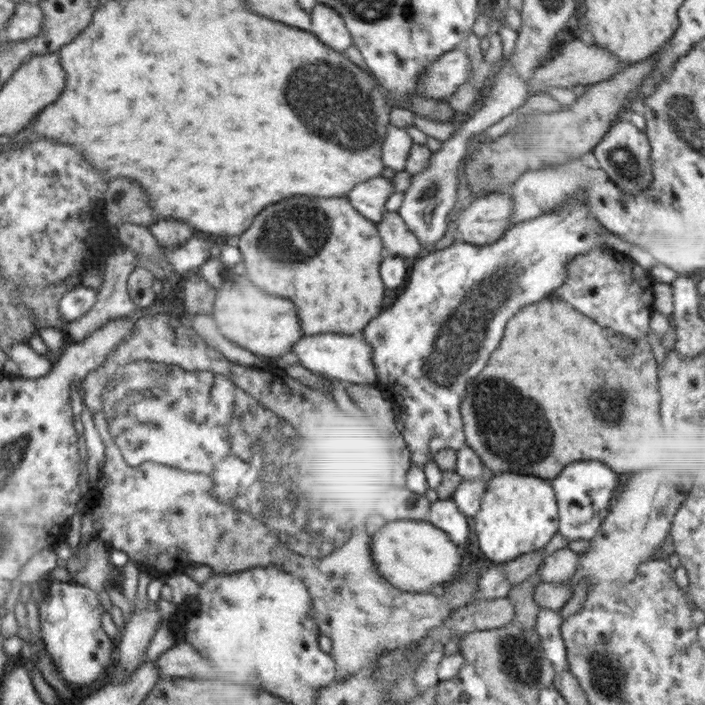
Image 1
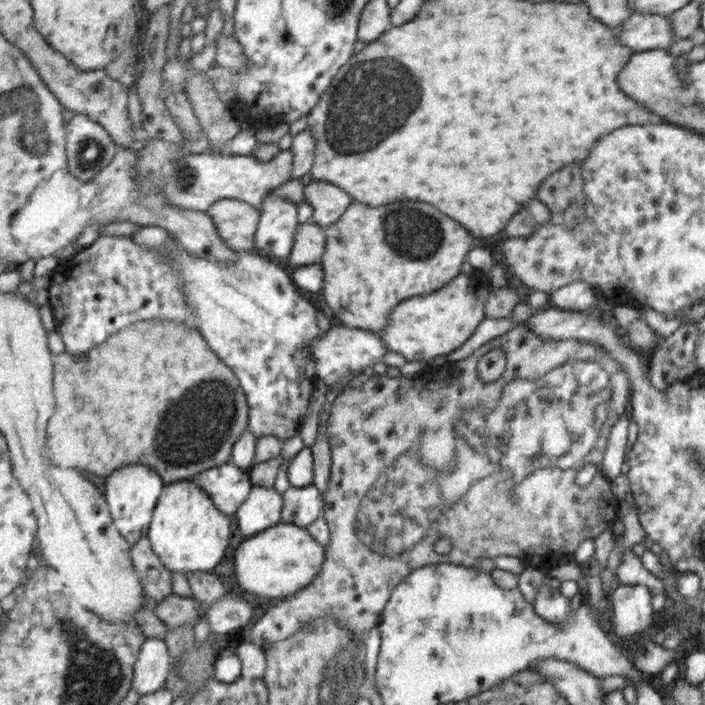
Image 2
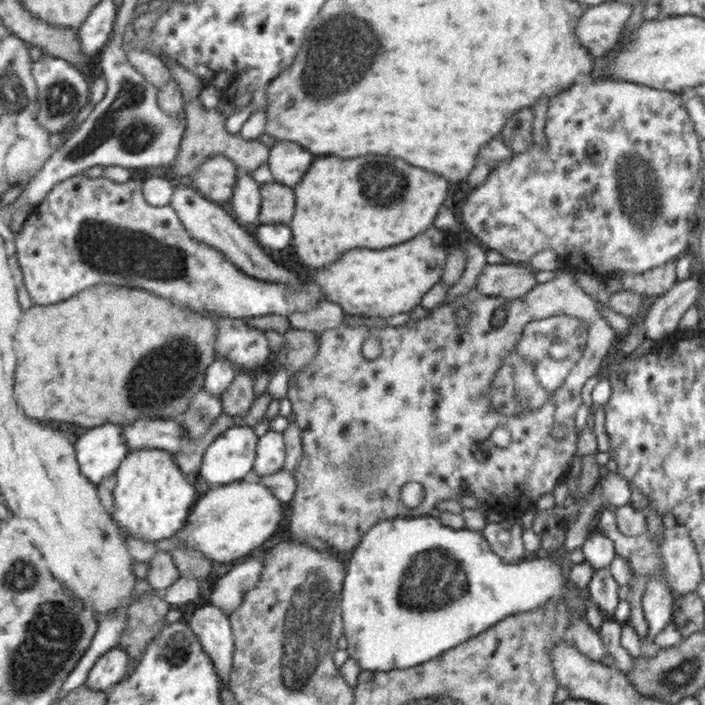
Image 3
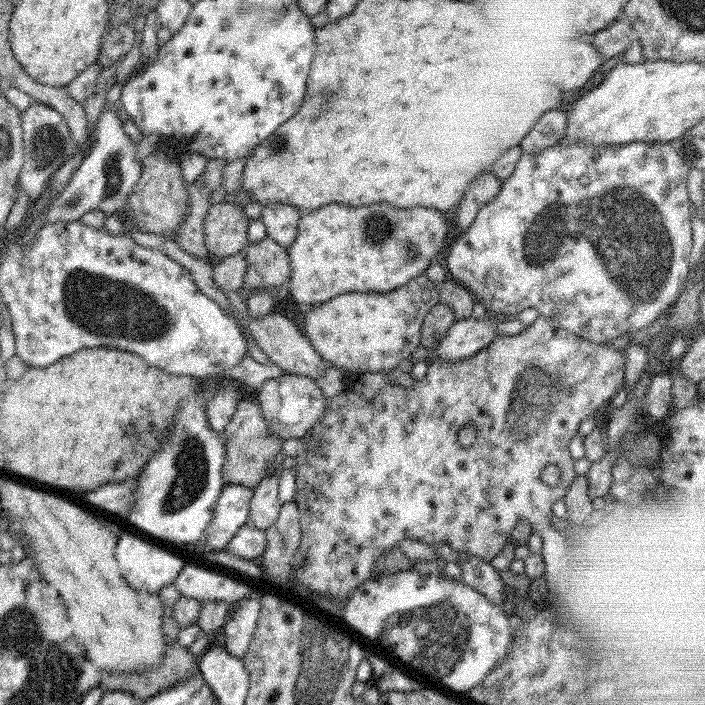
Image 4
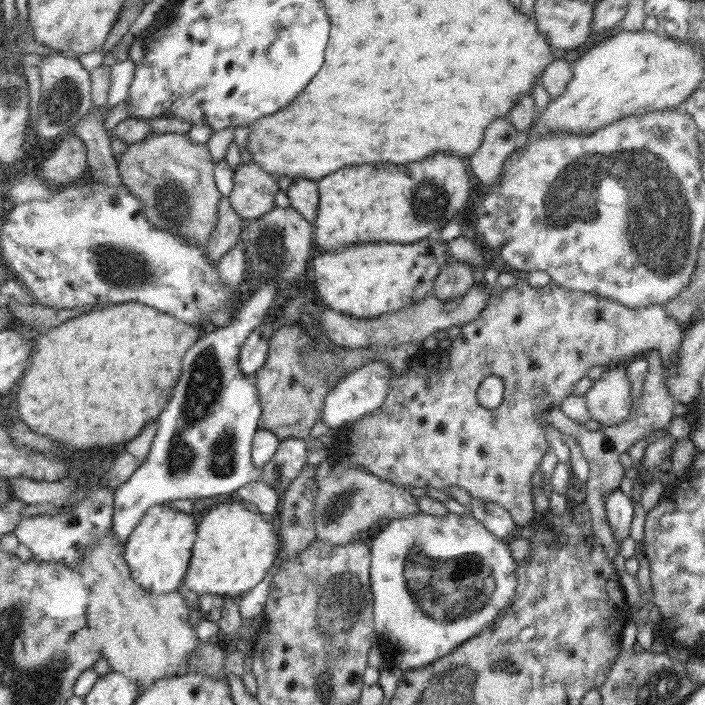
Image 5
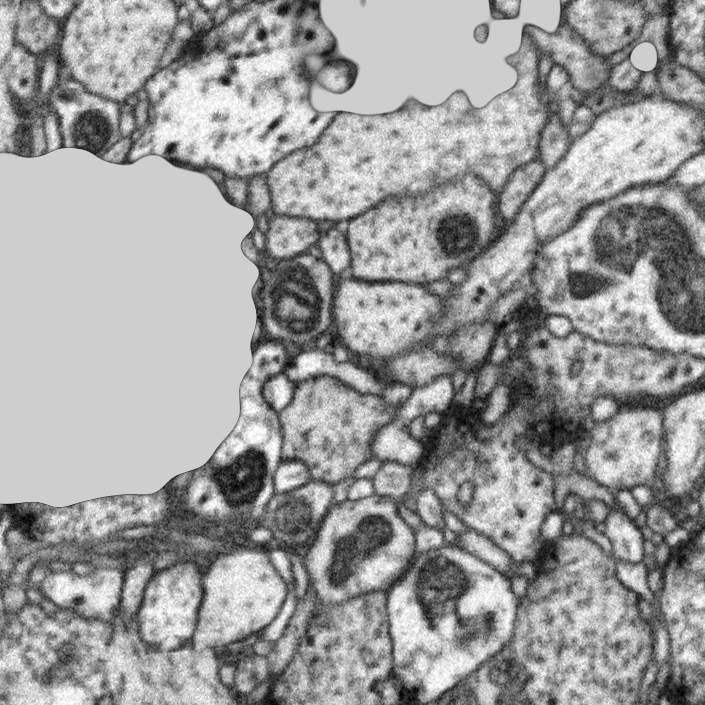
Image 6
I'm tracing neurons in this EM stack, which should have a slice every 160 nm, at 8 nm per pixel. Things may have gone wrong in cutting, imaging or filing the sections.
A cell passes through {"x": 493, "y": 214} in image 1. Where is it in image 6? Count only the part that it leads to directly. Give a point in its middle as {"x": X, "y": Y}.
{"x": 288, "y": 237}

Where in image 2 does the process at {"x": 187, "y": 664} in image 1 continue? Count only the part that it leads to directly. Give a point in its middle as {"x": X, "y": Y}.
{"x": 583, "y": 692}

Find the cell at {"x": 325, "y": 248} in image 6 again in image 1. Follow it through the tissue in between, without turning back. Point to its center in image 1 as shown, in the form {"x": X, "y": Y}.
{"x": 367, "y": 199}

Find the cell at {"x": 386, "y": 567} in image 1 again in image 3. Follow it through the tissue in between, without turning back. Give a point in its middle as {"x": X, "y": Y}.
{"x": 228, "y": 524}

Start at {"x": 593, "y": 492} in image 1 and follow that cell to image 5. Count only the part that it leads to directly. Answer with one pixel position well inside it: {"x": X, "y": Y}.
{"x": 63, "y": 539}

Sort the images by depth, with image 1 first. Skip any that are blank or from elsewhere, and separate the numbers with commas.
1, 2, 3, 4, 5, 6

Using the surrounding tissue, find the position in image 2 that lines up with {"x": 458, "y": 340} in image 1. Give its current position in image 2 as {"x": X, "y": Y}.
{"x": 246, "y": 340}

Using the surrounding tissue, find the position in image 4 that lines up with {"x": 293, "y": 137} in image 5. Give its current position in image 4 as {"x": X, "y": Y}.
{"x": 274, "y": 177}

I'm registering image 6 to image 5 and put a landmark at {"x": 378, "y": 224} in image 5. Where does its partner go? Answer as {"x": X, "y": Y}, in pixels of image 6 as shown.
{"x": 406, "y": 267}

